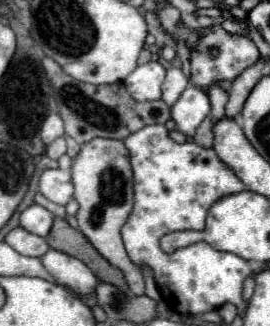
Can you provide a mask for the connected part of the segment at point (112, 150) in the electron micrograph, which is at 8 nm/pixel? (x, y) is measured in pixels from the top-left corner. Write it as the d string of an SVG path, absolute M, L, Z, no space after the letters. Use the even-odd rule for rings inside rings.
M99 137L83 143L79 155L73 159L71 175L75 185L75 199L79 203L79 211L75 215L79 221L79 231L111 265L119 267L125 273L127 285L135 295L145 295L143 273L129 261L119 233L133 209L133 171L123 141Z

